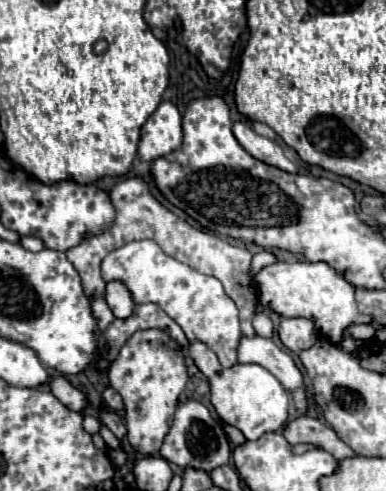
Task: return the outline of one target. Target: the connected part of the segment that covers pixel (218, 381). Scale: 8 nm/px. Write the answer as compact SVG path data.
M192 342L188 354L210 382L210 402L218 416L224 422L236 426L246 436L246 440L258 440L258 436L264 432L276 432L284 428L288 420L290 396L266 368L258 364L234 364L230 368L222 368L216 354L202 342Z

